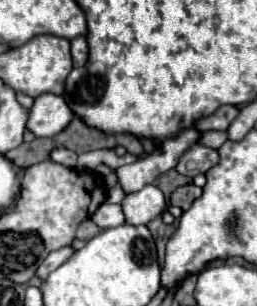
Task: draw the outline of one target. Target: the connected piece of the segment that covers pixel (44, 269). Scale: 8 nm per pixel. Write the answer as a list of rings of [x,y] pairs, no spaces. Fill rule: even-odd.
[[[63,247],[63,249],[51,251],[51,253],[47,255],[47,259],[37,267],[35,277],[37,277],[37,279],[41,279],[41,281],[45,281],[45,279],[47,279],[47,275],[49,275],[51,271],[55,271],[61,263],[65,263],[65,261],[69,259],[69,255],[73,255],[73,249],[71,249],[71,247]]]

